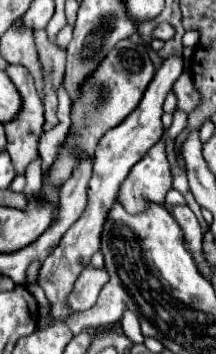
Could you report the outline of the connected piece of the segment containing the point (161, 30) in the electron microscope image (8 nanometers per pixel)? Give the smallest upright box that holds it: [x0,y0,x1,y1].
[152,22,174,40]

